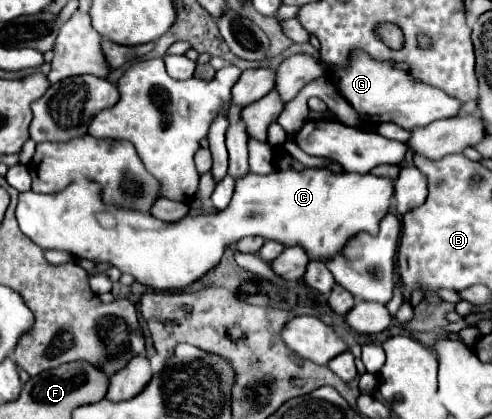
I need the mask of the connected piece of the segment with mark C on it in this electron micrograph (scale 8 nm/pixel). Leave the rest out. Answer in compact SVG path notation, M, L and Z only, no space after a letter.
M304 169L304 171L274 171L268 175L240 177L230 205L216 215L182 217L176 223L164 223L154 219L150 213L136 213L106 205L100 195L100 187L92 181L78 179L64 191L54 195L38 195L34 191L20 193L16 219L26 237L30 237L42 249L66 249L80 259L98 263L112 263L122 273L134 275L140 283L158 291L178 291L200 279L220 261L226 245L240 241L242 237L262 235L264 239L276 239L286 247L302 245L310 259L322 259L336 255L344 243L360 233L376 233L380 219L388 213L394 195L394 181L388 177L374 177L372 173L330 173L328 169Z

